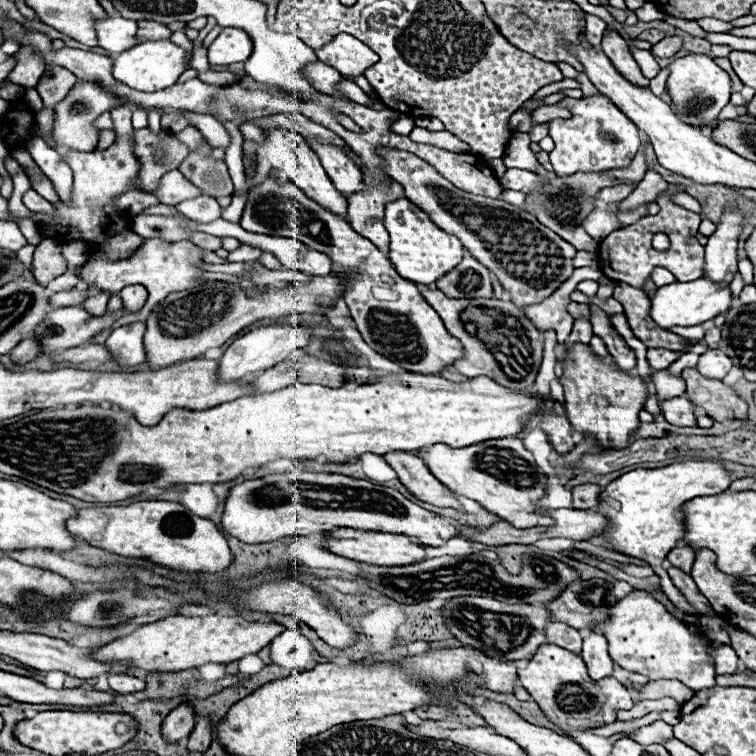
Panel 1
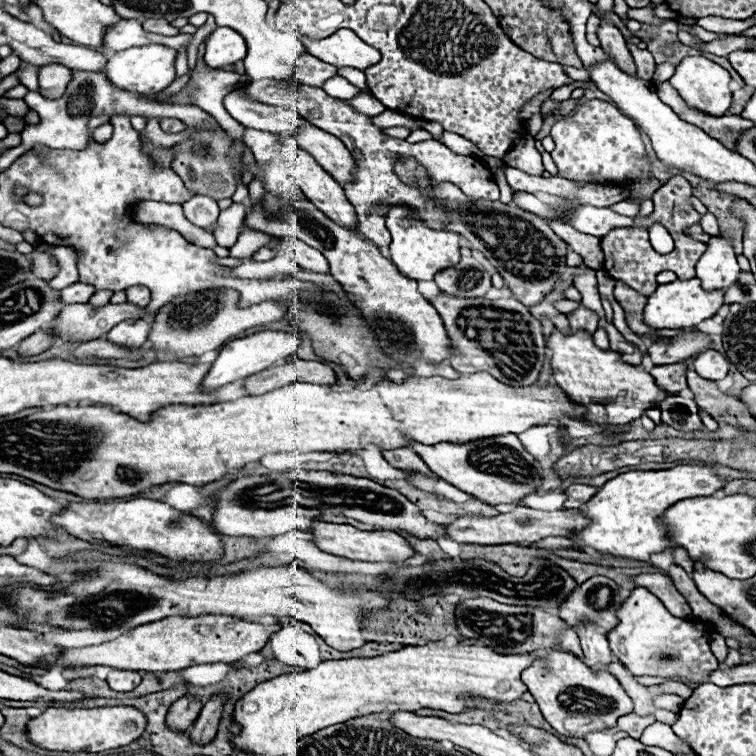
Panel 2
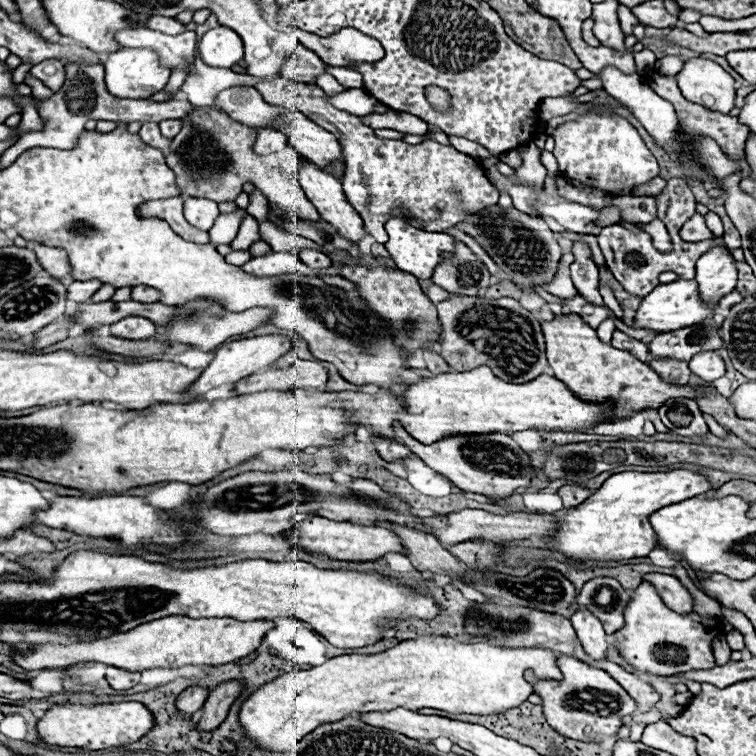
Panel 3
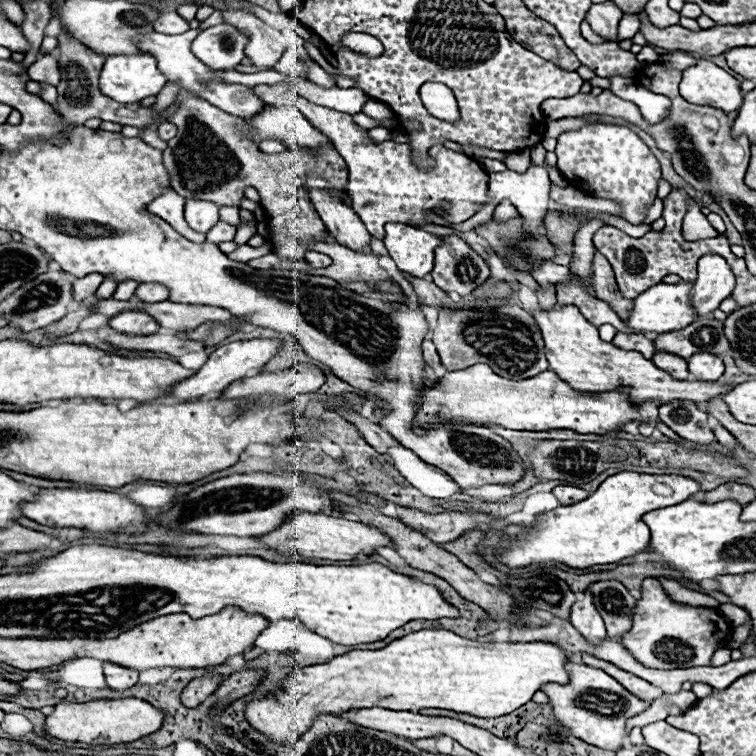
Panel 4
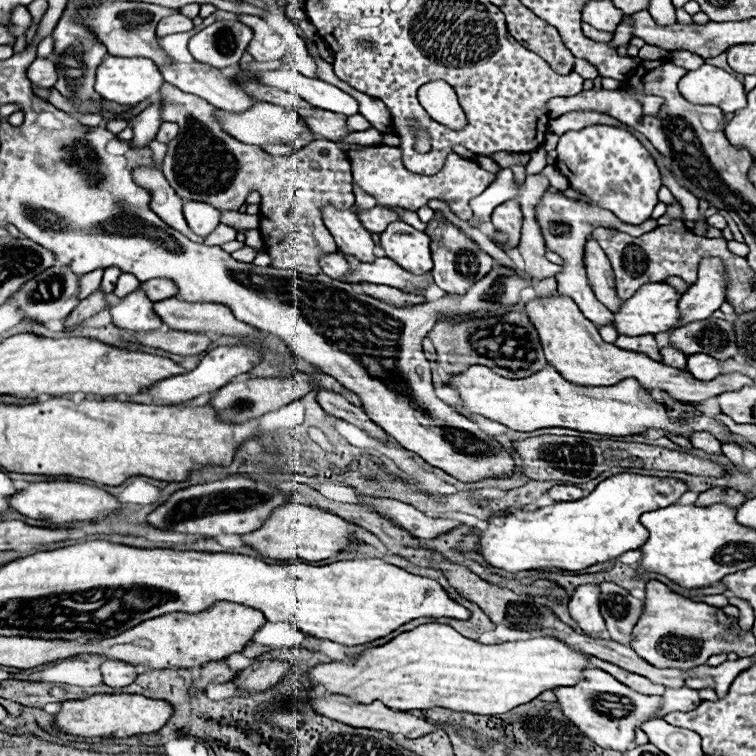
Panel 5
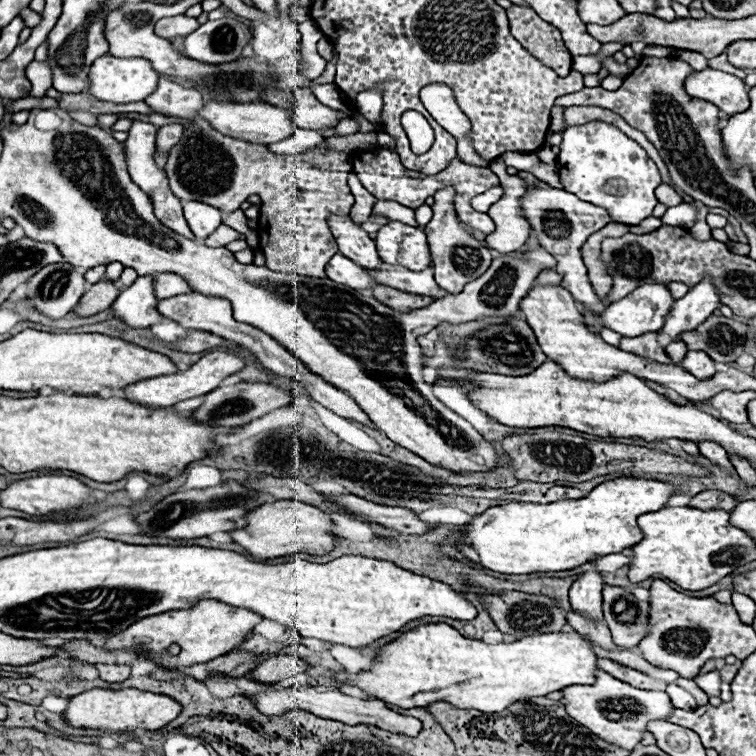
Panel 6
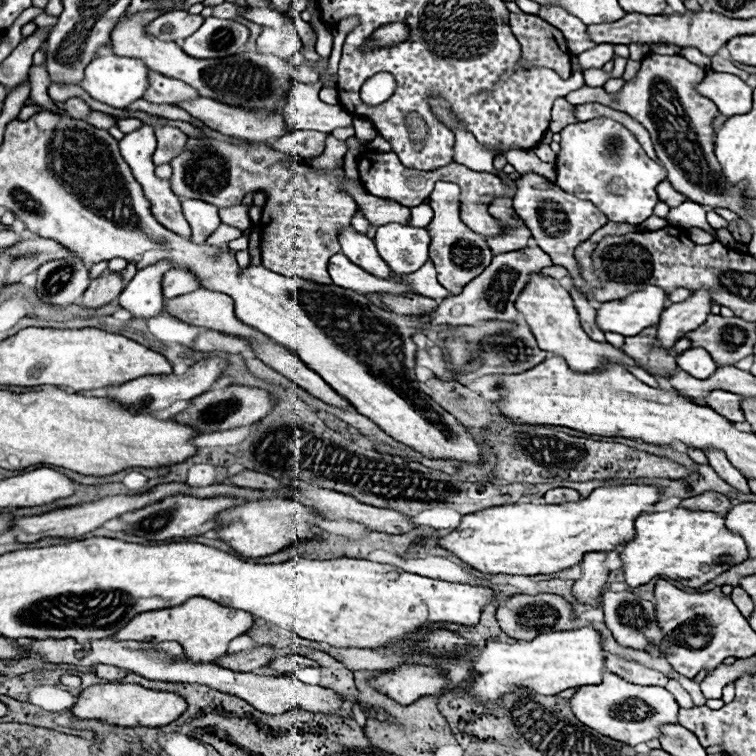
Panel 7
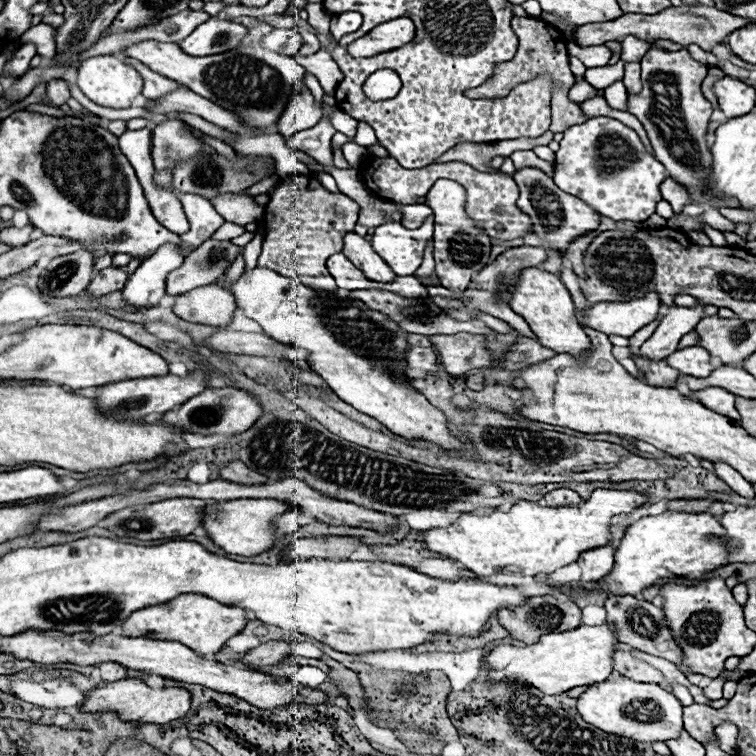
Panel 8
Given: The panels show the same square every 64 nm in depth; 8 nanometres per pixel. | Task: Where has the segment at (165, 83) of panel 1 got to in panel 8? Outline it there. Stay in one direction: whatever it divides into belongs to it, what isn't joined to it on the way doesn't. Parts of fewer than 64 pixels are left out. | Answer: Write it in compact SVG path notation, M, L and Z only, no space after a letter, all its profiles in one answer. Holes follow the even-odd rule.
M94 56L78 66L78 88L86 98L104 108L130 108L132 100L142 94L142 78L134 68L128 68L120 56Z

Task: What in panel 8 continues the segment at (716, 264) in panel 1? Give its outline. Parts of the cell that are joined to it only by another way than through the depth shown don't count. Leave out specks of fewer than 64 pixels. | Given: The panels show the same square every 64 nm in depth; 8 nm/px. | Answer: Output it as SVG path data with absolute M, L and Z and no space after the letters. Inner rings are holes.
M696 304L696 308L668 308L668 314L662 318L660 326L654 334L640 346L638 356L650 362L660 362L668 352L676 352L678 342L684 334L692 332L696 324L704 318L704 306Z

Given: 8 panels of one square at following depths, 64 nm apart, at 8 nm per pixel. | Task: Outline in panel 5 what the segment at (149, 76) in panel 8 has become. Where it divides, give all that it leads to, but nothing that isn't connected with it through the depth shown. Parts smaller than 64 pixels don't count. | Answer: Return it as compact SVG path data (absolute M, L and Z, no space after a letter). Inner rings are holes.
M164 82L160 92L160 114L162 120L176 122L180 126L180 136L168 144L166 160L164 160L164 176L170 182L170 186L176 190L176 194L182 200L198 200L198 202L208 202L216 206L218 210L238 210L246 196L256 190L262 196L262 218L264 218L264 228L260 228L262 238L264 238L264 250L272 258L272 268L278 270L298 270L304 274L320 274L320 258L326 254L338 252L338 246L334 244L332 234L322 222L322 206L332 204L338 210L350 210L354 206L354 194L352 194L352 172L350 172L350 162L344 156L344 152L330 140L314 140L308 146L296 150L290 156L272 156L266 154L260 146L244 144L232 136L228 136L220 124L214 118L214 106L202 100L196 94L188 94L178 90L176 86Z

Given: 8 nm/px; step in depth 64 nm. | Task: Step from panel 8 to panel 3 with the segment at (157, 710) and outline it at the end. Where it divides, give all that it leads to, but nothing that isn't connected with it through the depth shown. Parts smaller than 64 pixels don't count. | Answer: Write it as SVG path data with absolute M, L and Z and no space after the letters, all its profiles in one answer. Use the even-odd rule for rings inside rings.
M140 702L118 704L56 704L44 718L38 720L38 734L50 746L78 746L88 750L102 750L112 746L126 746L140 740L154 728L152 712Z

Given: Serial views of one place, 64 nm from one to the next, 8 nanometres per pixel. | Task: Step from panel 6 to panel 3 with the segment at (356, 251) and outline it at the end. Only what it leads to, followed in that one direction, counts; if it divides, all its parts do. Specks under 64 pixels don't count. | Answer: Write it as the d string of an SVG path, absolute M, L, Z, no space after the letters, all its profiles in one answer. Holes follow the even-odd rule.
M308 162L304 168L300 168L298 178L308 200L320 212L322 220L332 224L342 238L358 244L366 236L362 218L348 204L342 192L342 184L334 180L334 176L320 172L318 166Z

